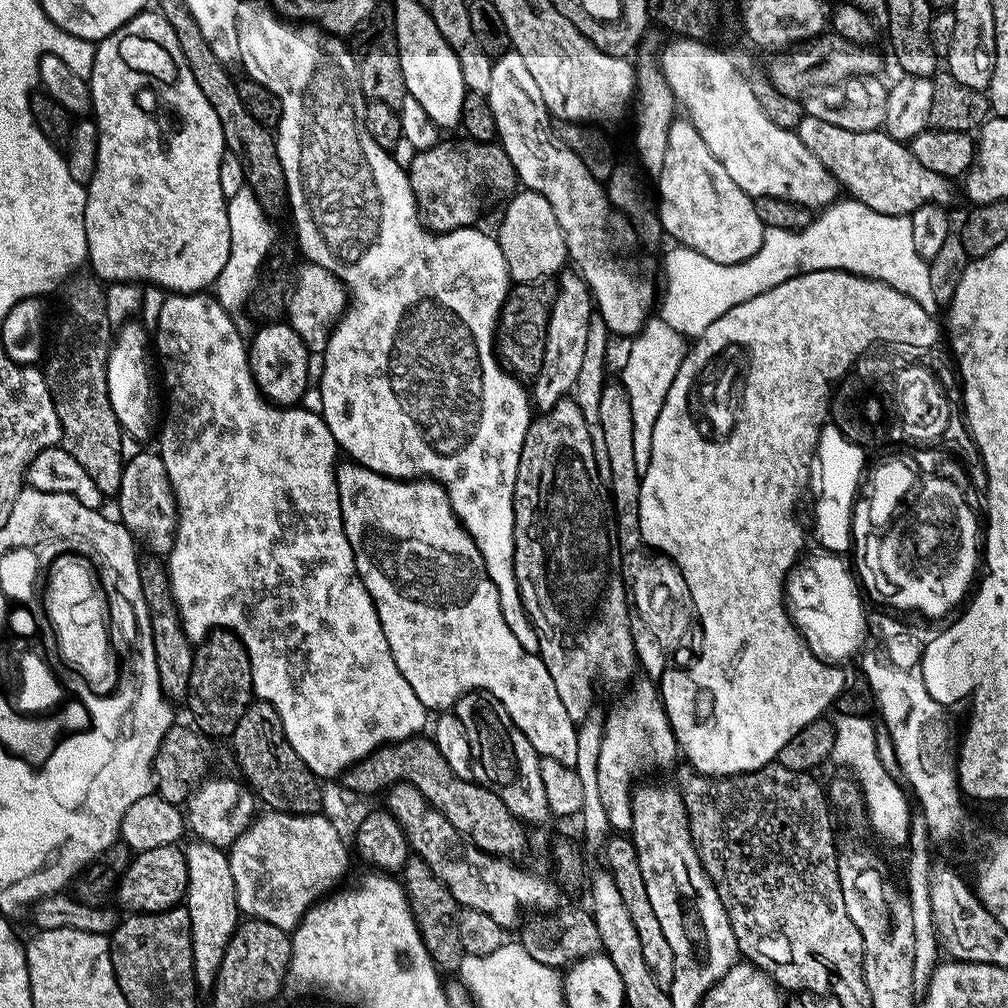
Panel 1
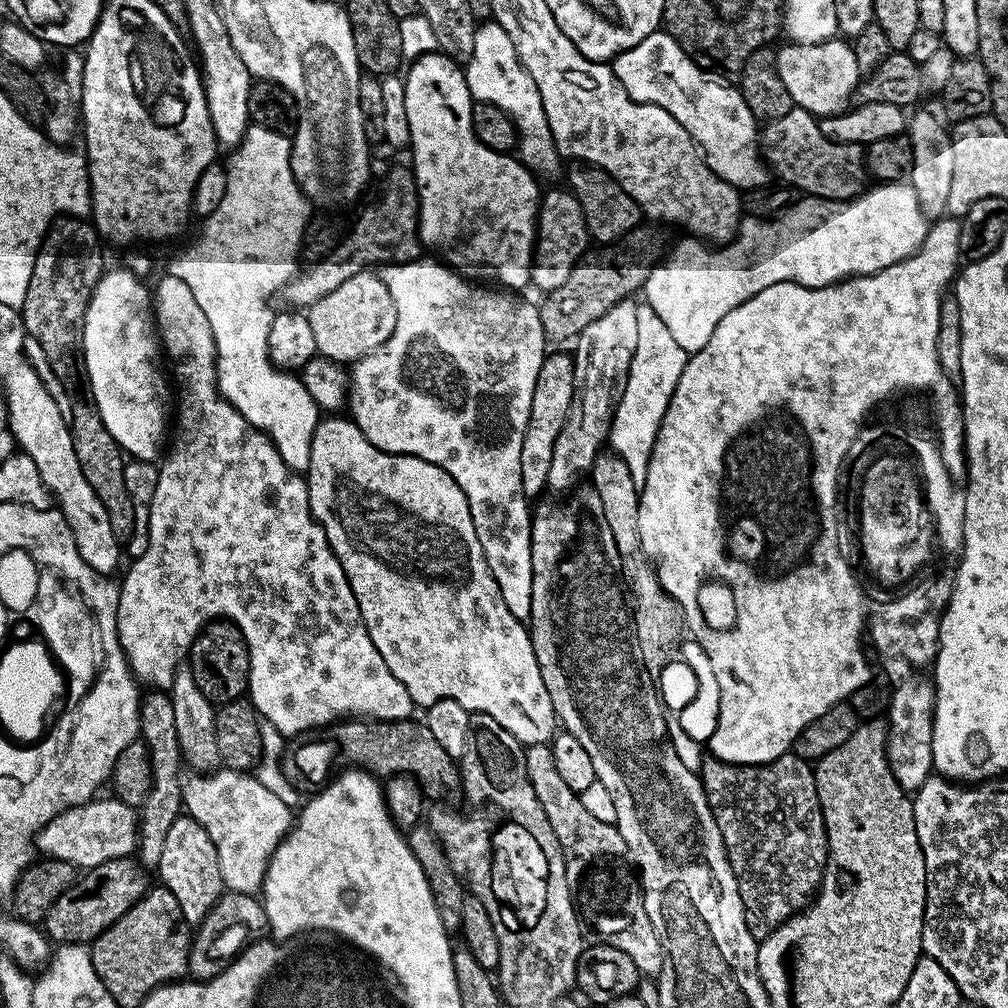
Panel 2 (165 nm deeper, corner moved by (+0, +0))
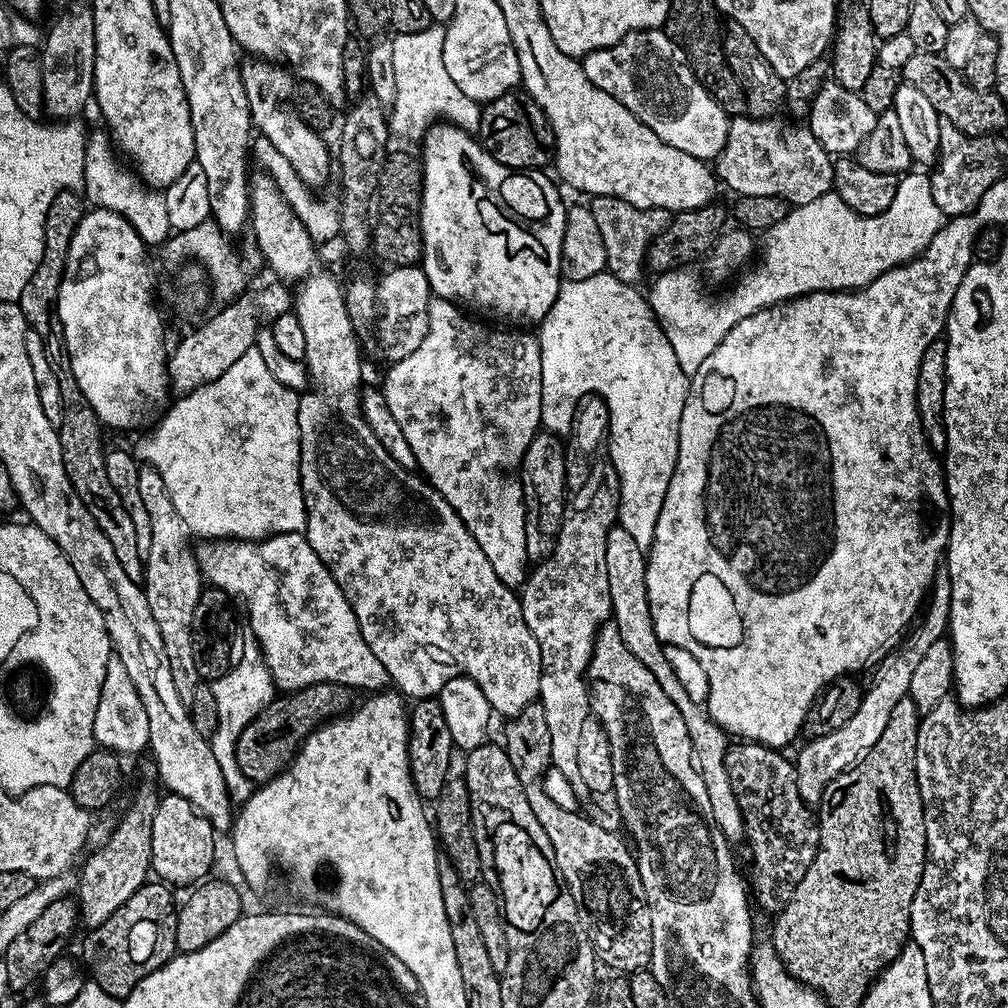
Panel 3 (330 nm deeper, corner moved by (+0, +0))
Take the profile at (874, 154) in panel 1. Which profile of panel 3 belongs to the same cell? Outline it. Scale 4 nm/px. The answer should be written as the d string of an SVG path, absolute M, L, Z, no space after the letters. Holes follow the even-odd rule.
M751 116L731 117L728 121L728 137L724 149L714 161L714 175L721 185L741 196L777 196L790 206L814 202L814 198L822 198L822 194L833 191L835 170L833 157L814 138L811 128L796 124L784 124L780 118L753 120Z

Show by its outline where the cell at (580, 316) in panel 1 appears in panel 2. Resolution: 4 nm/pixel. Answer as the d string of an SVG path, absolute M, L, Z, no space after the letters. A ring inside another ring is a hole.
M549 351L542 362L542 370L538 370L538 382L534 382L534 402L530 406L530 422L522 442L522 490L529 498L535 498L540 491L548 488L550 462L554 462L554 444L566 423L571 399L575 397L574 366L573 357L567 351Z

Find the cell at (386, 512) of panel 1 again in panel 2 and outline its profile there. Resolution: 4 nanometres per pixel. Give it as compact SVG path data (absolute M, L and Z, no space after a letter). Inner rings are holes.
M340 418L321 419L310 442L310 466L306 473L310 510L314 519L324 528L326 538L350 582L350 590L354 590L358 610L378 654L382 654L382 662L386 662L386 666L390 666L390 674L394 674L394 678L398 678L398 682L406 686L413 705L427 706L439 700L453 700L470 714L490 714L490 718L494 718L498 726L510 730L510 734L514 734L514 738L518 738L525 746L549 743L558 731L558 721L554 706L550 702L550 694L542 682L542 670L538 670L538 658L534 658L531 635L525 621L510 614L506 601L502 599L502 590L498 590L498 582L494 582L494 574L490 574L482 542L478 542L478 534L474 530L466 494L462 494L458 482L454 482L454 478L446 474L446 470L416 456L396 456L392 452L383 452L364 437L355 420L336 419Z

